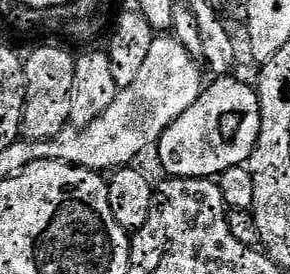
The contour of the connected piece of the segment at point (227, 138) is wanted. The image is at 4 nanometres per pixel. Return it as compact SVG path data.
M218 76L213 79L214 83L207 85L202 94L162 134L159 140L156 153L158 162L167 171L171 178L214 178L223 174L228 168L236 168L249 163L252 152L258 143L258 137L262 131L262 109L258 99L257 89L246 82L241 82L238 76Z

